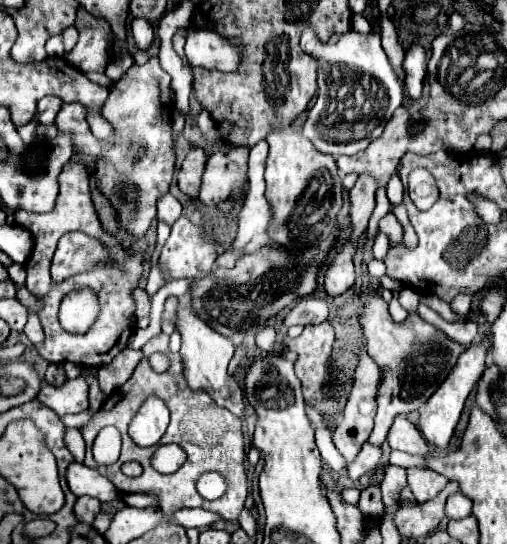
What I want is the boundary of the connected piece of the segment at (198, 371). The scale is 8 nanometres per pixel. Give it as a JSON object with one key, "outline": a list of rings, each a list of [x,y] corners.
{"outline":[[[180,297],[180,305],[177,306],[177,322],[176,329],[182,335],[182,363],[184,363],[184,379],[188,383],[188,387],[192,391],[206,391],[216,405],[226,407],[230,413],[234,413],[236,417],[244,417],[244,395],[238,383],[234,383],[234,379],[228,375],[228,363],[234,355],[234,343],[216,333],[212,327],[204,325],[204,321],[200,321],[200,317],[196,317],[196,313],[192,313],[192,309],[188,309],[188,301],[190,297]]]}

